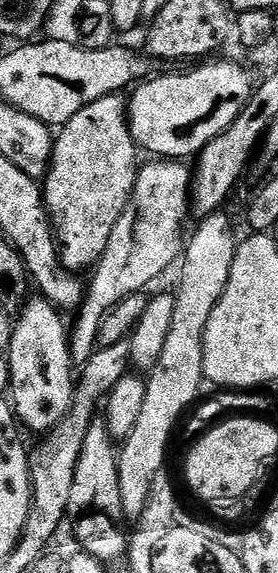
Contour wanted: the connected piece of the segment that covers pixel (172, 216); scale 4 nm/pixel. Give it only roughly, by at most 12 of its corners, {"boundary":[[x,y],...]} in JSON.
{"boundary":[[138,170],[70,326],[87,362],[99,324],[185,248],[192,170]]}

